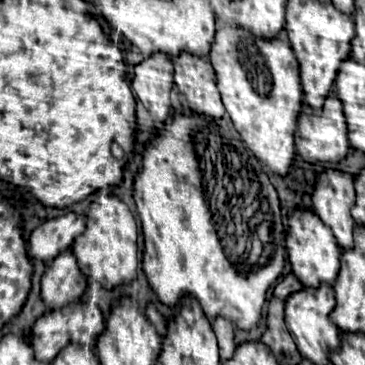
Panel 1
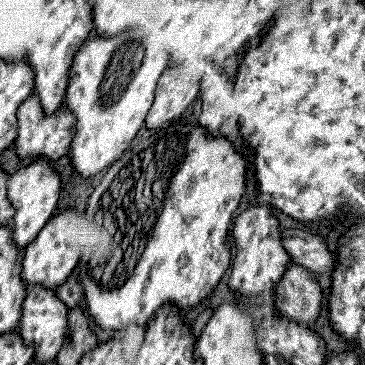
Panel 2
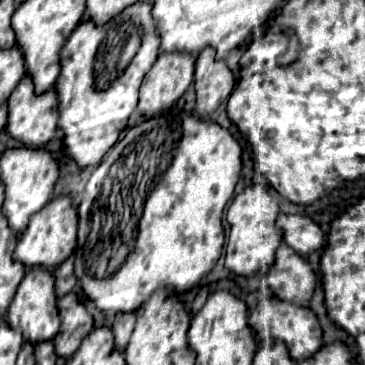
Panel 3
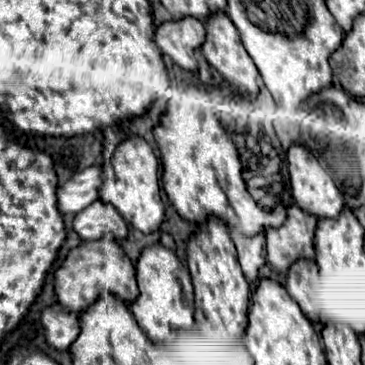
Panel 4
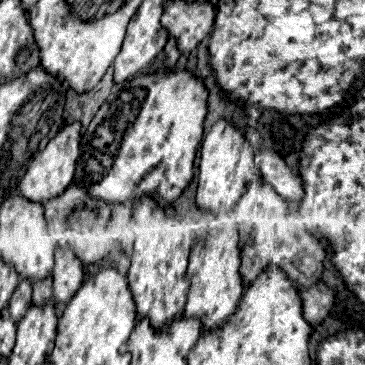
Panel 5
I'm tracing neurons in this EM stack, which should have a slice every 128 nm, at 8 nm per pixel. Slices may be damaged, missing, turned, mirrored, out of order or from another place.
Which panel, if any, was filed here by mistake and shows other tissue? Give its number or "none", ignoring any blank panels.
none

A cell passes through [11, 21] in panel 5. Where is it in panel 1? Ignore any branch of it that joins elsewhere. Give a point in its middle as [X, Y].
[320, 138]

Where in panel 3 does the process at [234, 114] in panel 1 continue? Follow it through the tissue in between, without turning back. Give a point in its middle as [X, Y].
[93, 120]

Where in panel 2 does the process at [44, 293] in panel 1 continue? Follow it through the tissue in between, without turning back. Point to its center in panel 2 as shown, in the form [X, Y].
[298, 297]

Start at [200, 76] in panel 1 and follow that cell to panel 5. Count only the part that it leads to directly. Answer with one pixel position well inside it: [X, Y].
[145, 39]

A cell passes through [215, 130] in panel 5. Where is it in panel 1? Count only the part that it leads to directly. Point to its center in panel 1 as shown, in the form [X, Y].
[106, 253]

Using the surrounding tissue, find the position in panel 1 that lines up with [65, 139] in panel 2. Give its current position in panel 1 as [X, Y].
[306, 124]

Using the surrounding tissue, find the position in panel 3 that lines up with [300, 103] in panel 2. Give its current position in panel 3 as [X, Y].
[304, 107]

